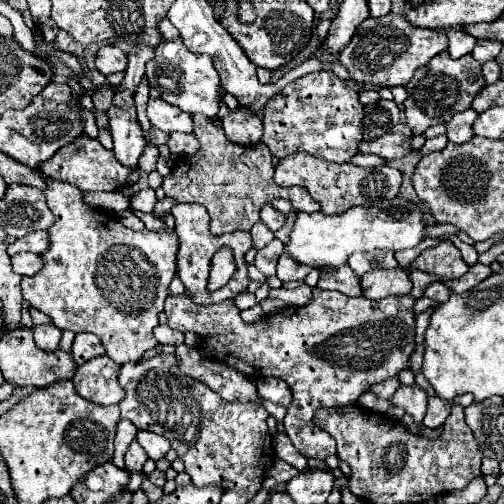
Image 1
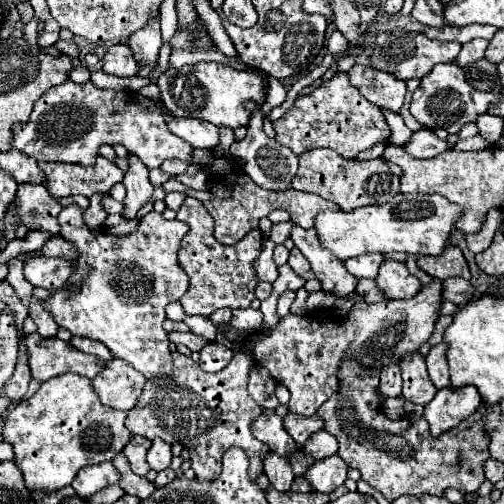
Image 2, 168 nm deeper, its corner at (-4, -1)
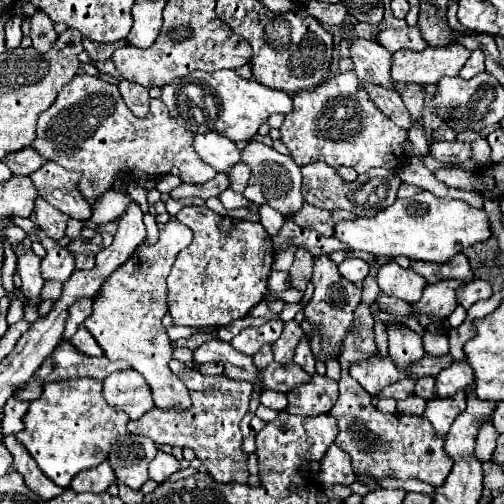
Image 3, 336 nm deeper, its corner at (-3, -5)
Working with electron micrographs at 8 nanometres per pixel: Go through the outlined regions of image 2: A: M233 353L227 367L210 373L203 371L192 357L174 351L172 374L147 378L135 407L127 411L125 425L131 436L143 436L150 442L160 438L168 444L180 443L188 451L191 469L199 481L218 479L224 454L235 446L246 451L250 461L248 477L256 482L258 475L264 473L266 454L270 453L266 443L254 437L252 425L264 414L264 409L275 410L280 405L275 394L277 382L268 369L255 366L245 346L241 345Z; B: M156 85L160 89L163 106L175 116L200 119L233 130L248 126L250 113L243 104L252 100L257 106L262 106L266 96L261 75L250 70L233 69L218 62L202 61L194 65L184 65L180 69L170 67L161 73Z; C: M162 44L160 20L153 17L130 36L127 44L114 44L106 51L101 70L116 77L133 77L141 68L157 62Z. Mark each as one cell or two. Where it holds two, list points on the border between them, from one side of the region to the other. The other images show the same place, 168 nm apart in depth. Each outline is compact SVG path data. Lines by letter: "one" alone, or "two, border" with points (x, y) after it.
A: two, border (255, 366), (248, 373), (247, 391), (263, 409)
B: one
C: two, border (127, 44), (134, 56), (140, 68)

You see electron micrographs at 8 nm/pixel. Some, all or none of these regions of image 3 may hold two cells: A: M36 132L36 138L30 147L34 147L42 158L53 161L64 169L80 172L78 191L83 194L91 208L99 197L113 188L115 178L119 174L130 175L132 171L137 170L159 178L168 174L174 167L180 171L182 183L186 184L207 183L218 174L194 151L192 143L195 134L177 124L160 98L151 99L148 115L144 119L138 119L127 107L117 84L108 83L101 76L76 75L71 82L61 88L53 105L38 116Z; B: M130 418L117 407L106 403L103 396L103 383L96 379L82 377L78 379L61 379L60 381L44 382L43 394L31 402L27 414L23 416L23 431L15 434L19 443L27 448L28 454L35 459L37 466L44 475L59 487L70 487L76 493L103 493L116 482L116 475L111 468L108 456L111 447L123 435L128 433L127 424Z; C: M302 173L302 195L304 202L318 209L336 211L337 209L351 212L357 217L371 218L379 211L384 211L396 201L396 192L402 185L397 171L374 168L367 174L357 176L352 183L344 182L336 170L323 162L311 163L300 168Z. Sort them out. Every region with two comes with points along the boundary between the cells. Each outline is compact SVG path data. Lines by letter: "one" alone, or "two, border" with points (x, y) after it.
A: one
B: two, border (107, 460), (105, 459), (96, 466), (81, 470), (70, 481), (69, 486)
C: one

